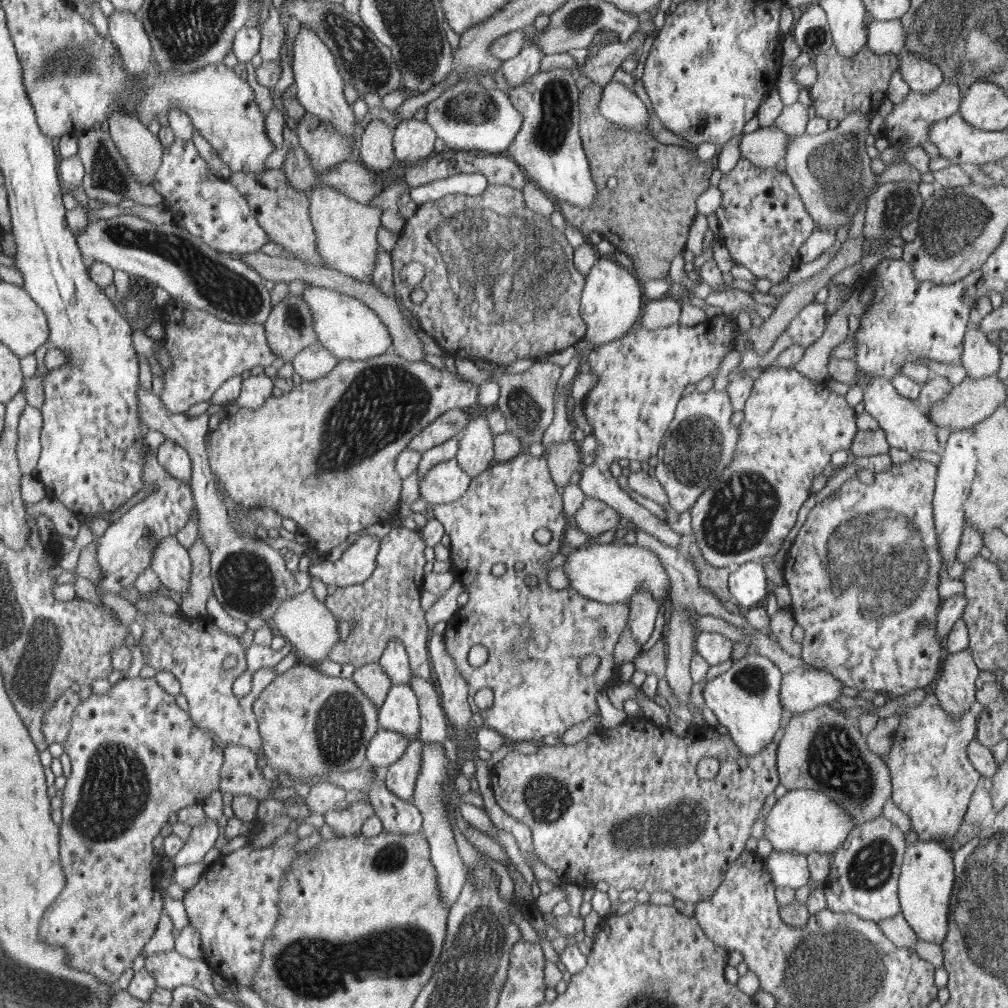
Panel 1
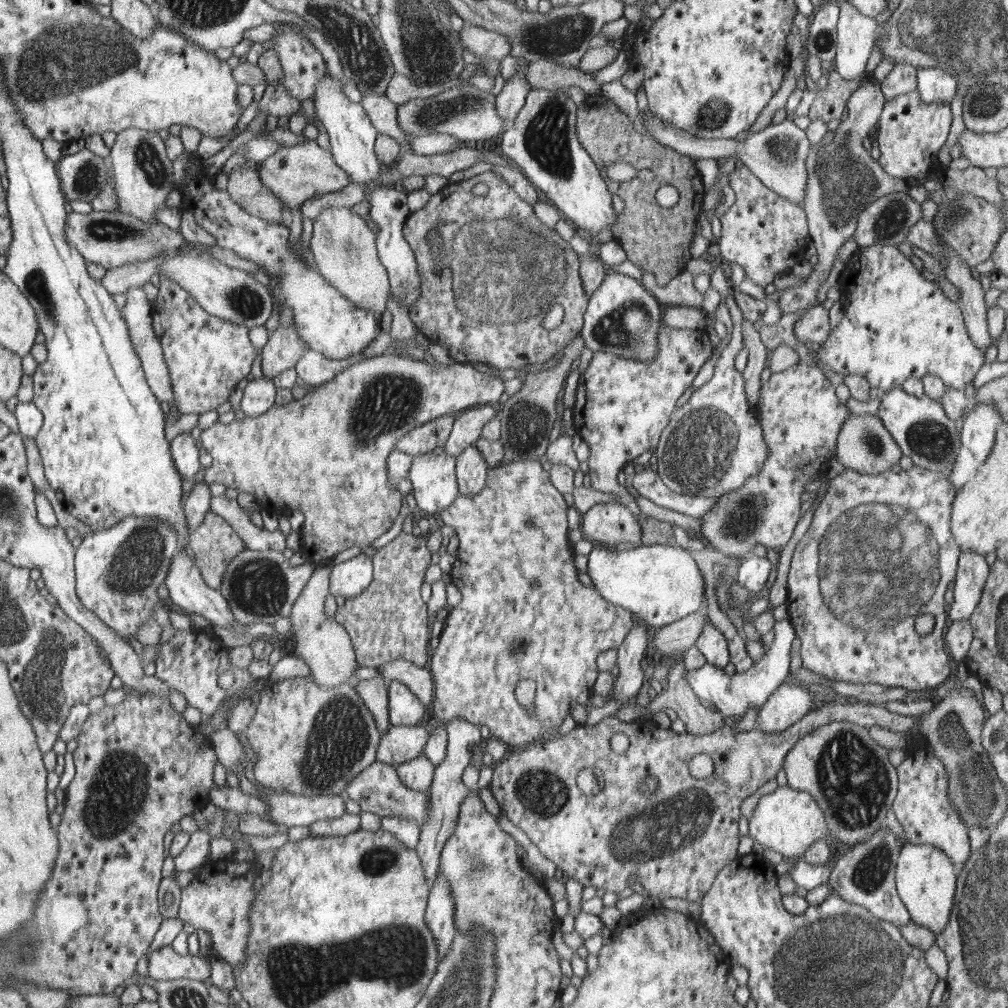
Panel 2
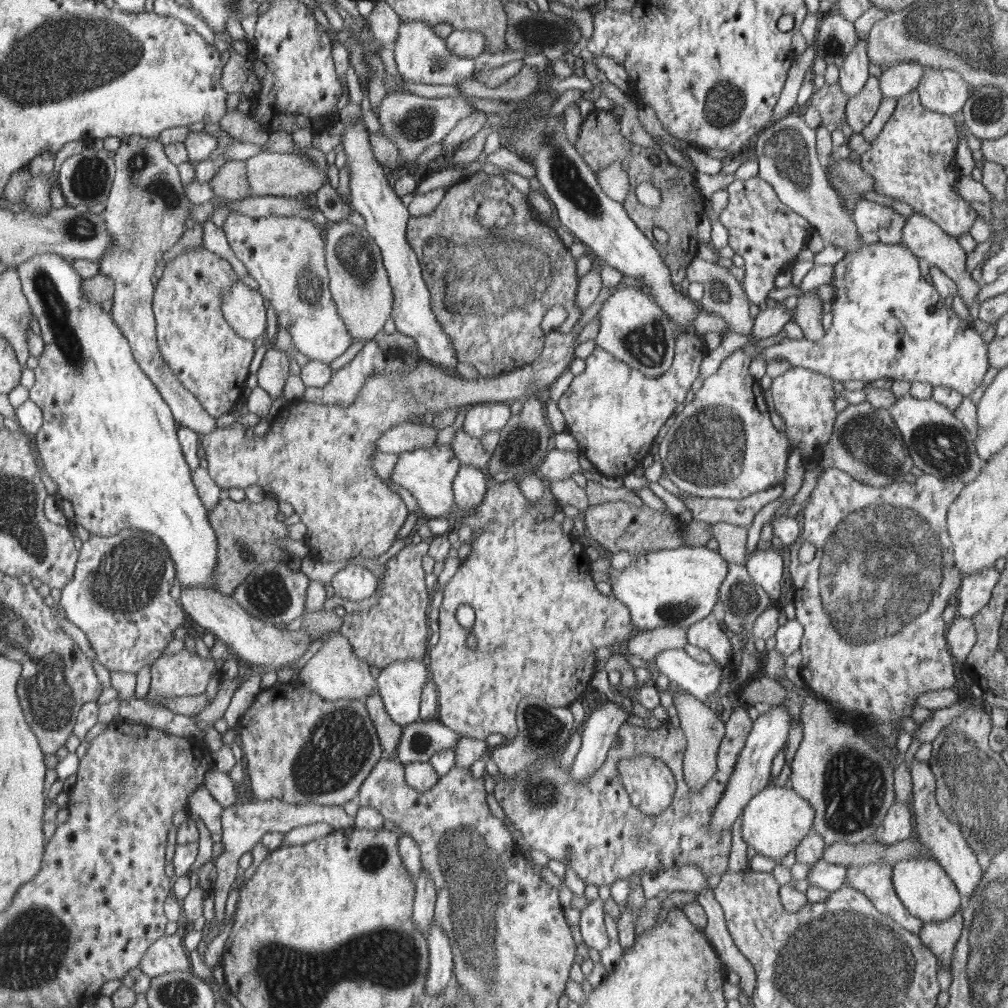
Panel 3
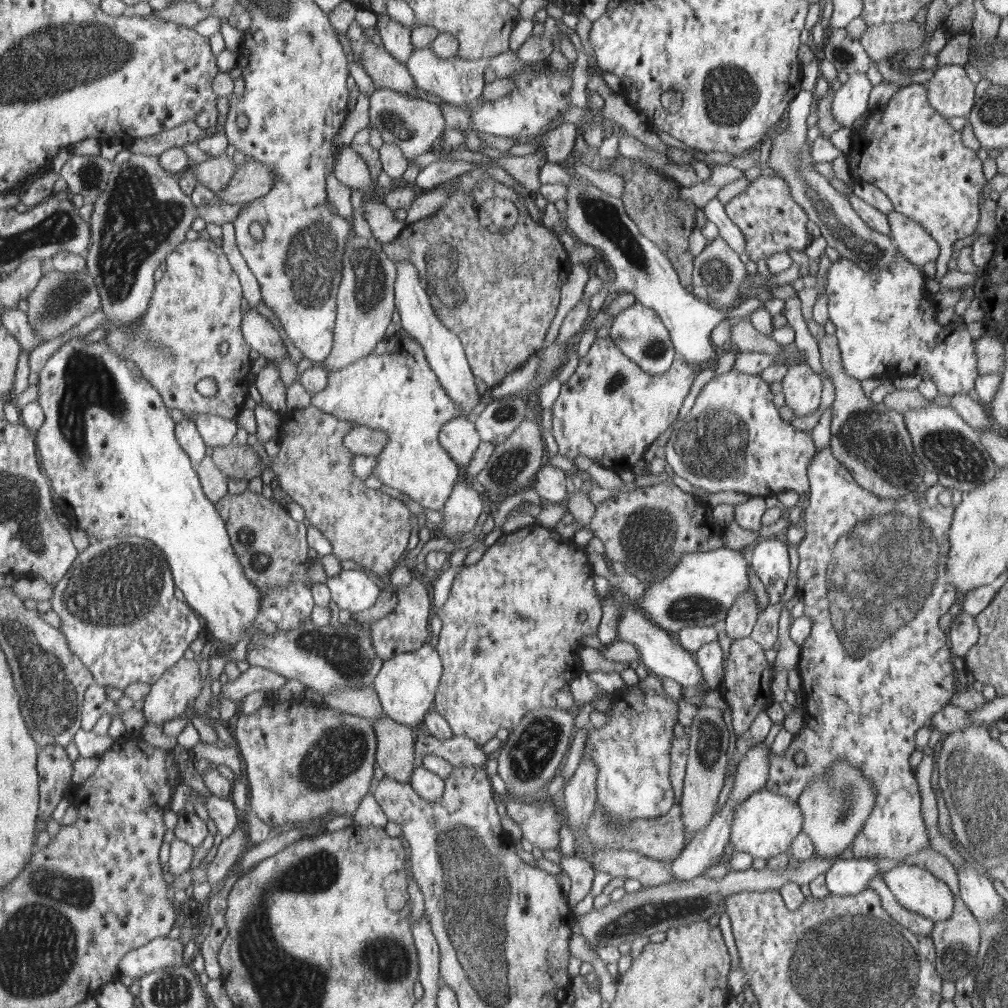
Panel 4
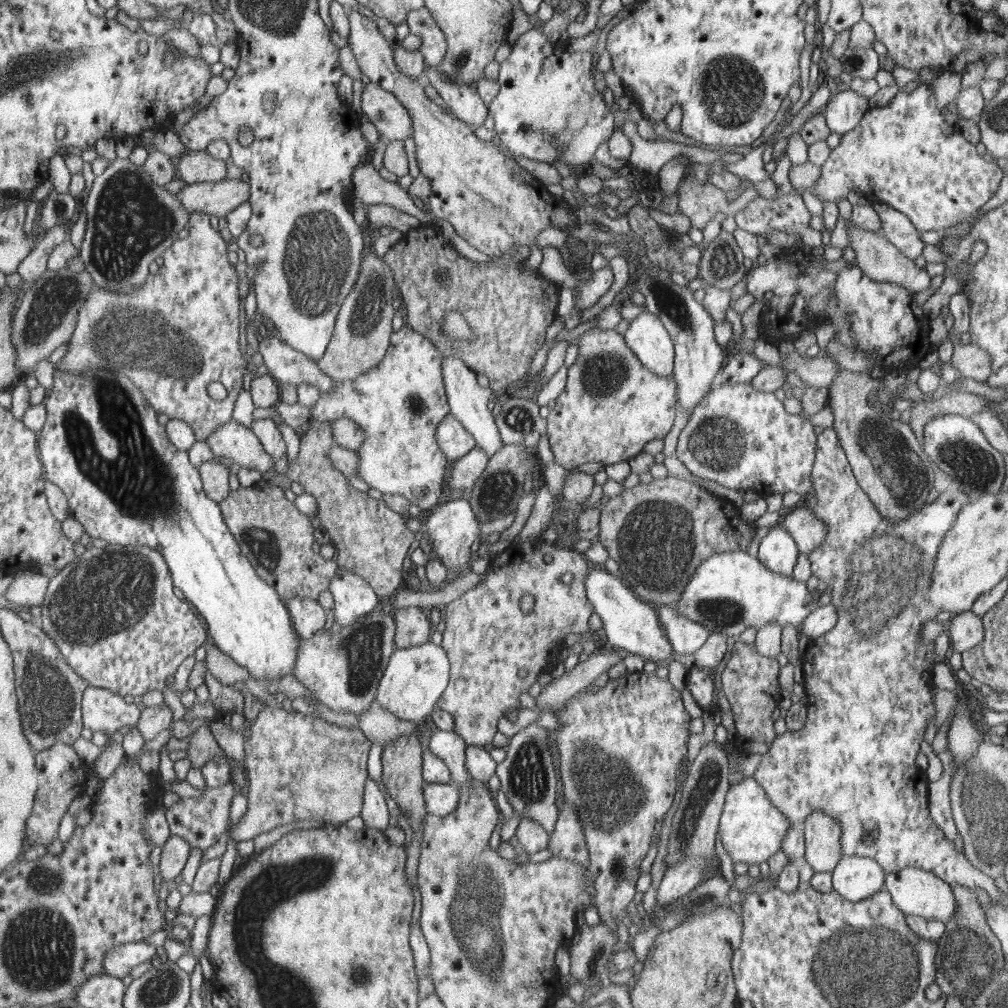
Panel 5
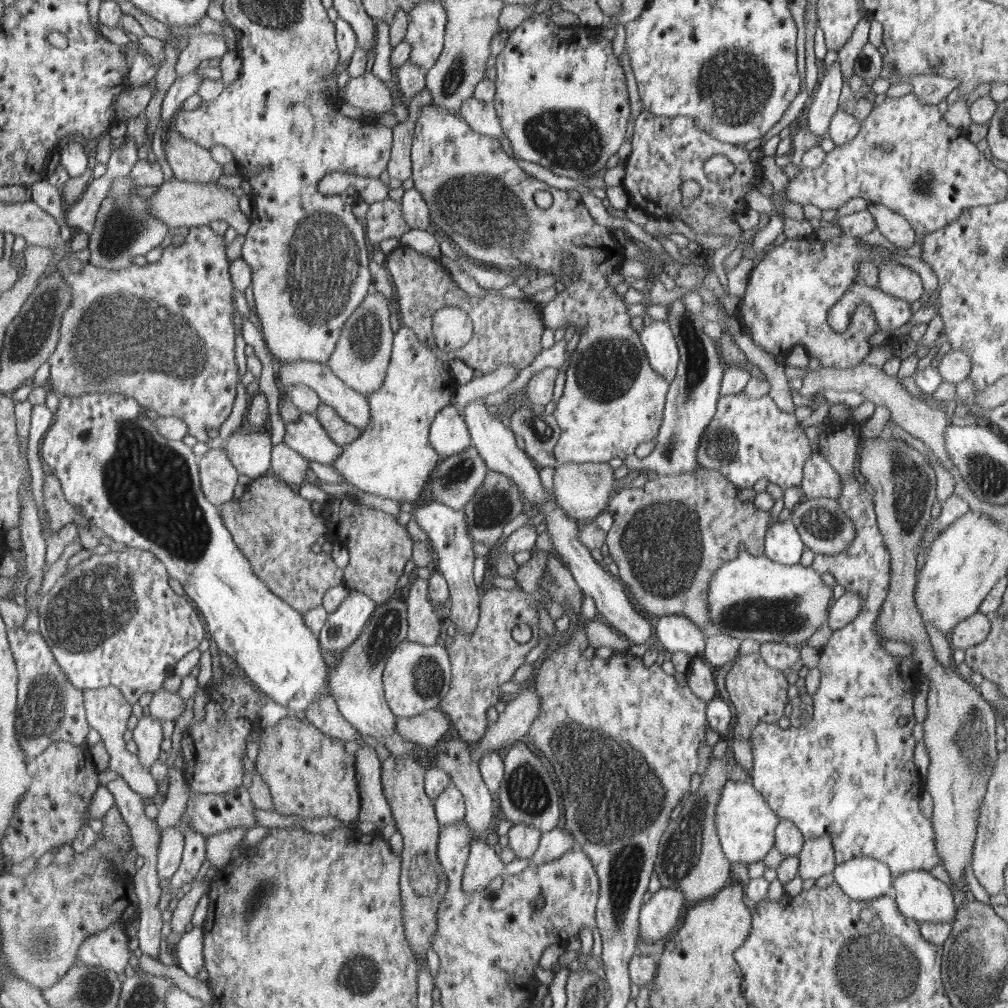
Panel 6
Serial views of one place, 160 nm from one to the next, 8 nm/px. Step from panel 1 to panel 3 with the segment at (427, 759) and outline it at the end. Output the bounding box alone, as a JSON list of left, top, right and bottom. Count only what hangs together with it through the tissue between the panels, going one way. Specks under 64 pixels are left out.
[426,916,454,996]

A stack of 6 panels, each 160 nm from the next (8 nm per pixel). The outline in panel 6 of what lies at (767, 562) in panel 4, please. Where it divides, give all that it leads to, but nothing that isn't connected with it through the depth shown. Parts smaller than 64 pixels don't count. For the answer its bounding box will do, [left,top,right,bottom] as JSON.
[765,519,804,565]

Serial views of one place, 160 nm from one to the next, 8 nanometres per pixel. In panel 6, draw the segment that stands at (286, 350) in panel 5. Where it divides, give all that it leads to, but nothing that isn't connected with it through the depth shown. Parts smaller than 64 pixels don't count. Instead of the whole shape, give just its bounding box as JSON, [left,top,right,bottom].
[275,360,371,432]

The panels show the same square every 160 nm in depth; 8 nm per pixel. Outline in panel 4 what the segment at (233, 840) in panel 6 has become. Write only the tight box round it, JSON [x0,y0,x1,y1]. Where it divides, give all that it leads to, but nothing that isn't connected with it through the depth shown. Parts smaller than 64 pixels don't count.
[235,697,376,826]

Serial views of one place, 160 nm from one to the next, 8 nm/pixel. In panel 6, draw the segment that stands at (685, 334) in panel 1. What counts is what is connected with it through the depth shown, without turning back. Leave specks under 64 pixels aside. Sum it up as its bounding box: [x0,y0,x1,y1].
[411,105,670,464]

